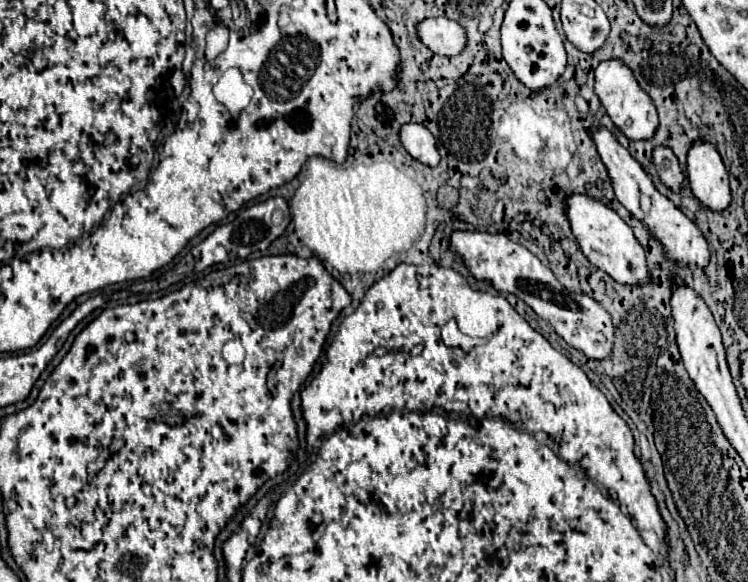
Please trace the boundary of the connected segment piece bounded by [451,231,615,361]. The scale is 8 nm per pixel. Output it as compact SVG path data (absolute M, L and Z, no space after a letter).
M455 231L451 233L451 249L463 257L469 271L477 279L487 279L501 293L513 293L523 299L541 319L549 321L559 337L571 347L583 351L591 359L607 359L613 353L615 329L609 313L589 295L567 291L553 271L545 267L531 251L523 245L513 243L505 235L481 233L481 231Z

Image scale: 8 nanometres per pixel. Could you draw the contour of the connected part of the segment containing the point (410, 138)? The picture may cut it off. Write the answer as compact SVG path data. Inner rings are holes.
M407 123L407 125L401 127L399 135L401 135L403 147L407 149L407 153L413 159L417 159L417 161L421 161L423 165L429 165L429 167L439 165L441 155L437 151L437 141L427 127L417 125L417 123Z

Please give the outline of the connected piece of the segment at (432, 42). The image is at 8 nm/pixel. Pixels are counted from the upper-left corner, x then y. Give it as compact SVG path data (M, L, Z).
M447 17L425 19L417 31L421 41L437 55L459 55L467 47L467 33L459 23Z

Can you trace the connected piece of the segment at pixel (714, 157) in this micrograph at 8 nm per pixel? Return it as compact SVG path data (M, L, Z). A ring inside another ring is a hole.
M699 141L689 149L687 179L693 195L709 211L725 211L731 205L727 169L711 143Z

